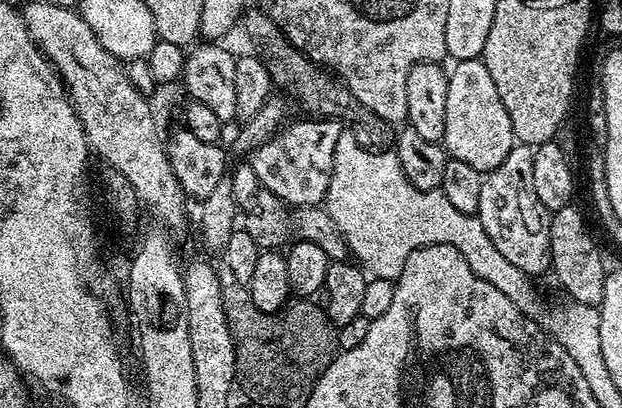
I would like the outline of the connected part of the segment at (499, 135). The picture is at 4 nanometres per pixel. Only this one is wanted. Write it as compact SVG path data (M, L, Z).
M483 60L457 61L451 67L446 87L446 131L442 144L451 160L467 163L483 175L498 167L517 144L510 127L510 115L506 115L506 107L502 107L498 87L494 87L494 79L490 79L490 71L486 71Z

